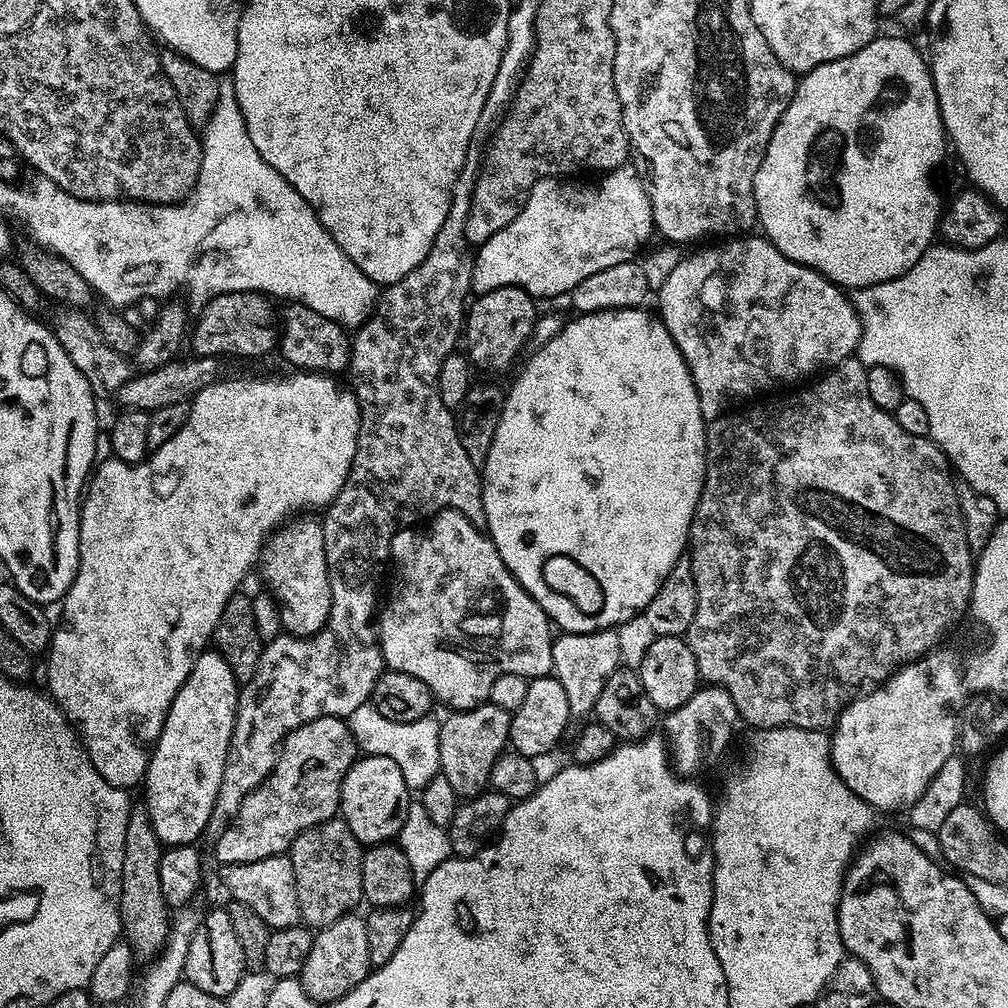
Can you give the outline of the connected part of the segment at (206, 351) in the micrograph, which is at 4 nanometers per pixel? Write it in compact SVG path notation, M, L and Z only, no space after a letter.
M227 292L215 296L199 309L200 317L195 317L194 327L190 332L190 348L197 357L215 356L264 356L267 352L275 353L280 338L281 321L278 308L262 292Z

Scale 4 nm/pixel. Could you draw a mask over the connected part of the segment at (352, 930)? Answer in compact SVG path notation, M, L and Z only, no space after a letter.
M349 914L330 922L330 926L319 929L313 935L310 954L306 957L306 966L302 966L299 980L302 990L318 1006L326 1006L342 998L358 982L362 982L373 971L370 962L370 942L366 942L368 921L363 915Z

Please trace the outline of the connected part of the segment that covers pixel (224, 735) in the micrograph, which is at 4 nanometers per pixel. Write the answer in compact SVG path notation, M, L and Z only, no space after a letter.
M215 650L201 652L186 682L178 690L172 705L168 707L162 734L148 757L148 772L142 781L142 804L148 809L154 834L158 834L161 845L195 845L196 839L205 835L210 814L214 810L214 802L218 798L218 786L222 786L222 770L226 766L226 754L230 750L230 738L234 734L237 699L238 681L226 658L222 658Z

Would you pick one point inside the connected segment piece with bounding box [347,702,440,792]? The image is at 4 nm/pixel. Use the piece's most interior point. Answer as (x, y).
(412, 745)

